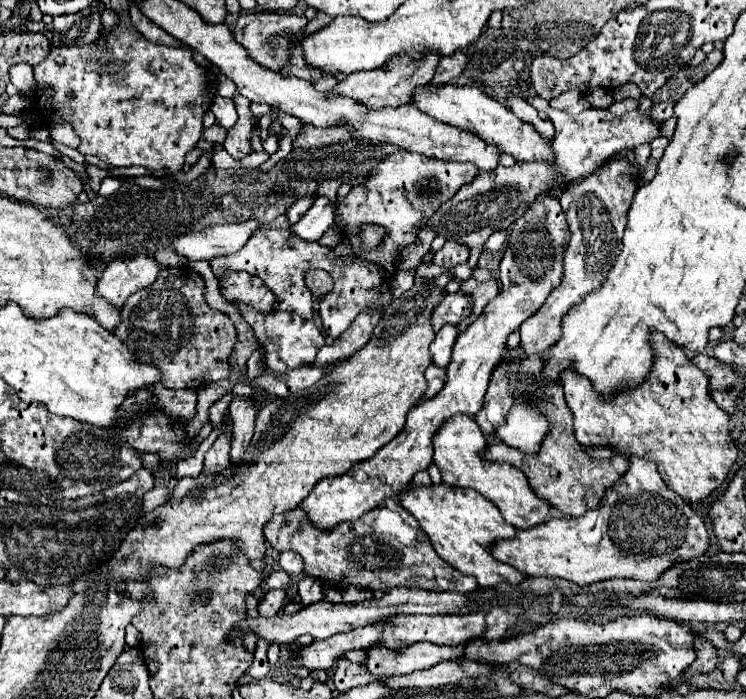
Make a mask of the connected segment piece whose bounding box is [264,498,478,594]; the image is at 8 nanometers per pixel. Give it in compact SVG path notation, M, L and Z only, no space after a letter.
M396 498L382 500L378 508L368 512L366 524L344 522L332 528L332 532L316 528L316 524L304 516L304 510L296 506L292 512L275 515L264 526L264 536L274 550L294 550L300 554L304 558L304 572L324 584L334 586L336 590L360 586L372 592L388 592L394 586L406 586L432 592L470 594L478 588L476 578L458 572L436 554L428 542L428 536L424 540L424 530L420 528L418 520L404 510Z

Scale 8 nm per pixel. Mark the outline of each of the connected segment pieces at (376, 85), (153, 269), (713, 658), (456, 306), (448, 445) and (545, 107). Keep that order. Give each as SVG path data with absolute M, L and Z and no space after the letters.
M424 52L420 60L408 60L408 56L396 56L396 60L388 60L388 68L378 68L370 72L354 72L348 74L336 88L334 94L350 96L360 102L364 102L368 108L384 108L384 106L402 106L410 102L412 90L420 84L428 84L440 64L442 56L436 56L436 52Z
M146 254L128 260L116 258L106 266L96 284L96 296L108 300L114 308L122 308L124 300L140 288L150 286L158 276L160 264Z
M696 638L694 648L696 648L696 660L688 666L688 670L684 670L682 678L692 678L698 674L710 674L718 666L718 652L710 642Z
M462 292L456 294L446 294L444 300L436 306L436 312L432 314L432 330L438 332L444 324L458 324L464 320L472 310L472 300L464 296Z
M454 416L440 426L440 430L434 434L434 464L442 472L442 480L452 486L472 488L480 492L498 506L504 520L514 528L524 530L546 522L552 510L548 500L532 492L528 478L520 470L512 468L510 464L496 464L480 458L480 442L484 442L480 434L482 432L478 424L470 416Z
M529 96L526 101L538 111L542 110L548 114L556 128L556 136L552 140L552 150L554 150L552 162L548 160L540 160L540 162L534 160L524 164L516 162L510 168L500 166L490 172L478 172L472 184L464 184L452 196L452 200L446 200L442 208L438 208L430 218L424 218L422 222L422 228L436 230L438 236L444 236L446 240L456 240L460 244L470 246L472 260L478 258L478 254L482 252L482 244L486 242L486 238L494 230L510 228L528 210L528 206L536 200L540 192L548 192L558 186L568 186L578 178L598 170L598 166L610 156L658 138L660 124L652 122L646 114L638 110L616 116L608 110L588 108L578 116L570 116L560 110L554 110L547 100L539 96Z

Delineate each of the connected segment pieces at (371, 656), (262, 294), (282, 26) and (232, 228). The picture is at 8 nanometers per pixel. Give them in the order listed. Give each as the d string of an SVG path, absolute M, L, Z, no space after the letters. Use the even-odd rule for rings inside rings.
M418 642L408 648L392 652L390 648L380 648L380 644L372 644L366 652L364 666L372 676L404 676L416 670L430 668L442 660L460 658L464 652L464 644L458 646L438 646L430 642Z
M224 272L218 280L218 290L230 304L248 304L254 310L264 314L272 312L276 306L276 296L270 288L258 278L248 272Z
M254 12L254 14L242 14L238 18L238 24L234 28L234 38L238 44L242 44L252 60L256 60L260 66L266 66L274 72L280 72L288 60L290 60L290 48L276 48L276 34L292 34L296 36L308 20L304 16L292 16L292 14L272 14L272 12Z
M256 220L210 226L200 232L178 236L172 242L172 248L176 254L186 256L188 260L212 260L244 248L244 244L252 238L252 232L256 232L260 226L262 224L256 224Z

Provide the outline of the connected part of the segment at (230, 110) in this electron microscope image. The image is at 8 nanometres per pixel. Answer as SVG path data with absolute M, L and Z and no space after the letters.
M216 96L214 102L212 102L212 106L210 106L210 110L214 112L218 124L224 126L226 130L232 128L237 122L238 115L234 101L231 98L221 98Z

